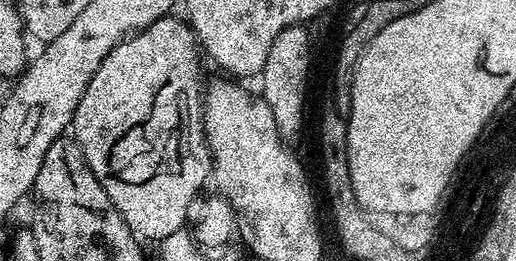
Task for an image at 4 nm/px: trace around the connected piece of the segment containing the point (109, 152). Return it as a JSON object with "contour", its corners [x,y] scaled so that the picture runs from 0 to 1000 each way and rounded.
{"contour":[[[333,69],[308,73],[298,80],[298,96],[291,96],[281,119],[267,119],[262,134],[250,134],[240,161],[231,165],[202,222],[198,249],[190,249],[174,326],[167,326],[167,356],[159,356],[159,387],[151,387],[151,418],[143,433],[136,490],[147,552],[159,571],[159,586],[182,663],[182,678],[190,678],[198,724],[205,724],[205,755],[213,755],[213,770],[221,785],[221,801],[229,801],[236,847],[244,847],[252,893],[273,923],[285,923],[285,916],[308,923],[329,908],[329,893],[351,881],[366,851],[368,816],[364,831],[364,805],[374,805],[376,782],[382,774],[380,743],[393,724],[395,697],[405,697],[411,651],[411,602],[395,521],[391,318],[388,333],[388,226],[391,230],[391,211],[384,192],[380,126],[370,100],[355,69],[349,69],[351,77]]]}

